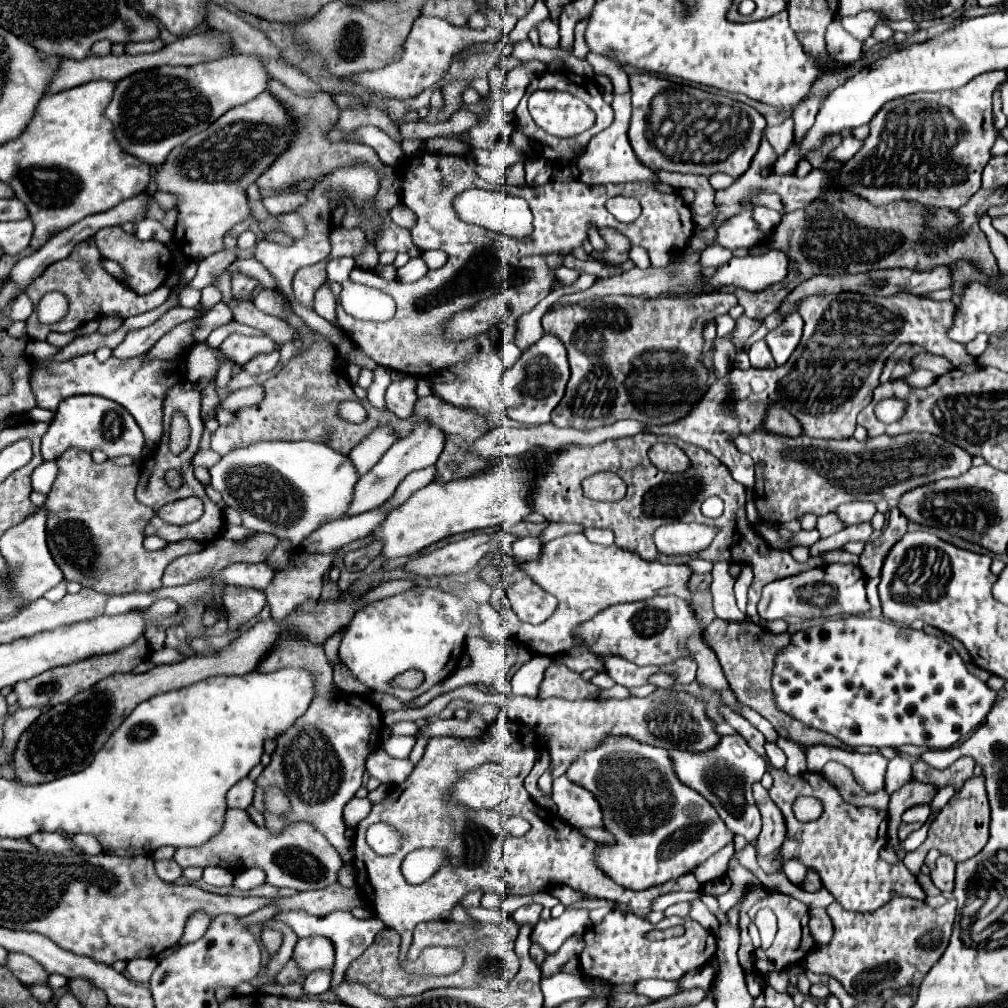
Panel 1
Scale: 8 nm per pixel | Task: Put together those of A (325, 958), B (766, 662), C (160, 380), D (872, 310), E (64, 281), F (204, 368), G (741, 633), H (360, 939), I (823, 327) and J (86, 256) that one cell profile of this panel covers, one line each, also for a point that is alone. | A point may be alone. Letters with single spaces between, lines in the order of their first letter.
A
B G
C
D I
E J
F
H

